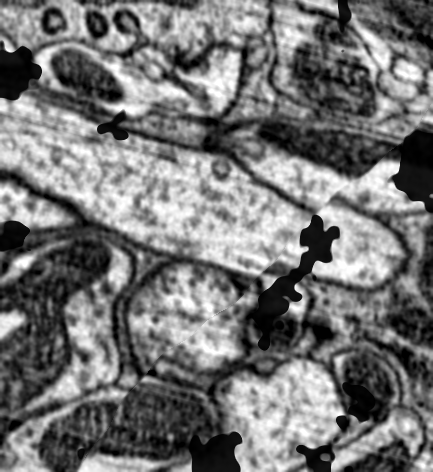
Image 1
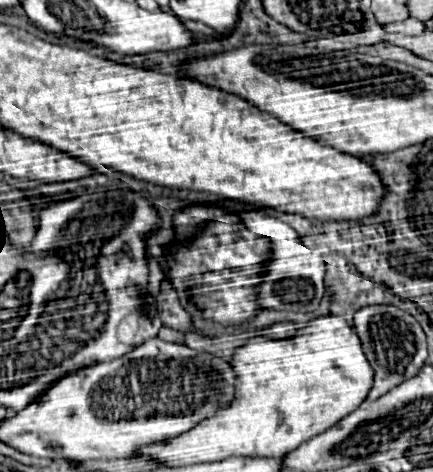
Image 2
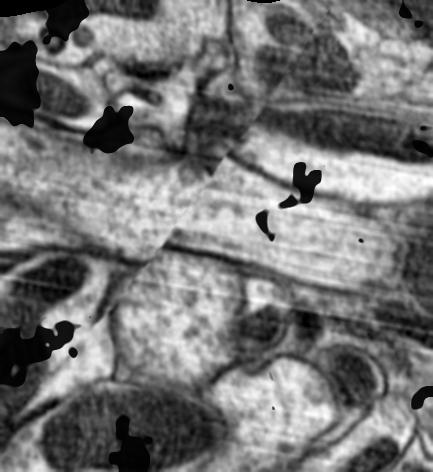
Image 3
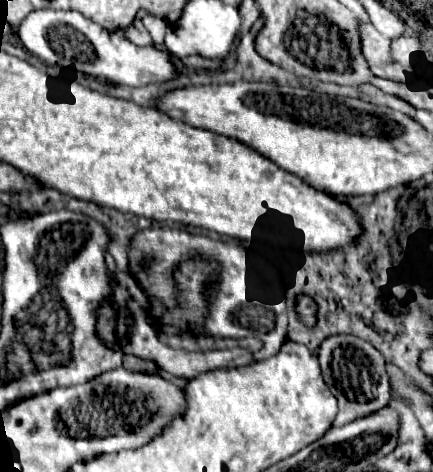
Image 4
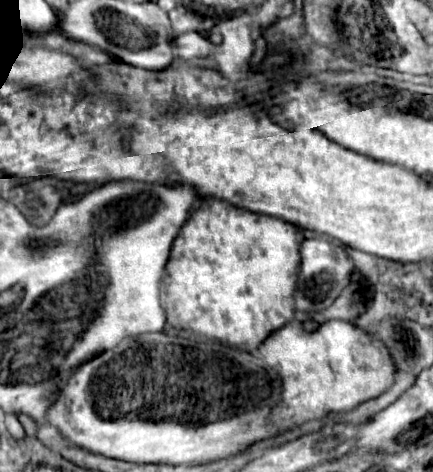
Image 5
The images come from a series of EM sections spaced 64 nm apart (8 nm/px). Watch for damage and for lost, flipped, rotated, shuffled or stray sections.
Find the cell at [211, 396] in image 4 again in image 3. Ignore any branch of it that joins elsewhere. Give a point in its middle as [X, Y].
[271, 421]

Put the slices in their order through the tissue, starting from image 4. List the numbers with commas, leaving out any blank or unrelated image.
4, 2, 1, 3, 5

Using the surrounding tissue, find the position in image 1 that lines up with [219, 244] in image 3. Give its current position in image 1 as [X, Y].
[231, 258]

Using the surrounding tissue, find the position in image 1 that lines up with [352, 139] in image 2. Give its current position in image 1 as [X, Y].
[361, 198]

